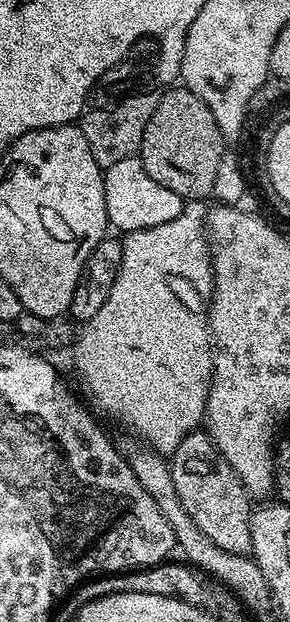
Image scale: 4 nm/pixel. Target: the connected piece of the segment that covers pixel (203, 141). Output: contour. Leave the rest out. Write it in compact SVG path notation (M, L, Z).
M185 87L167 88L158 98L148 127L144 127L140 150L144 171L148 171L156 183L168 187L168 191L176 191L183 202L206 201L214 192L223 152L220 127L216 127L216 119L212 111L208 111L204 99Z

